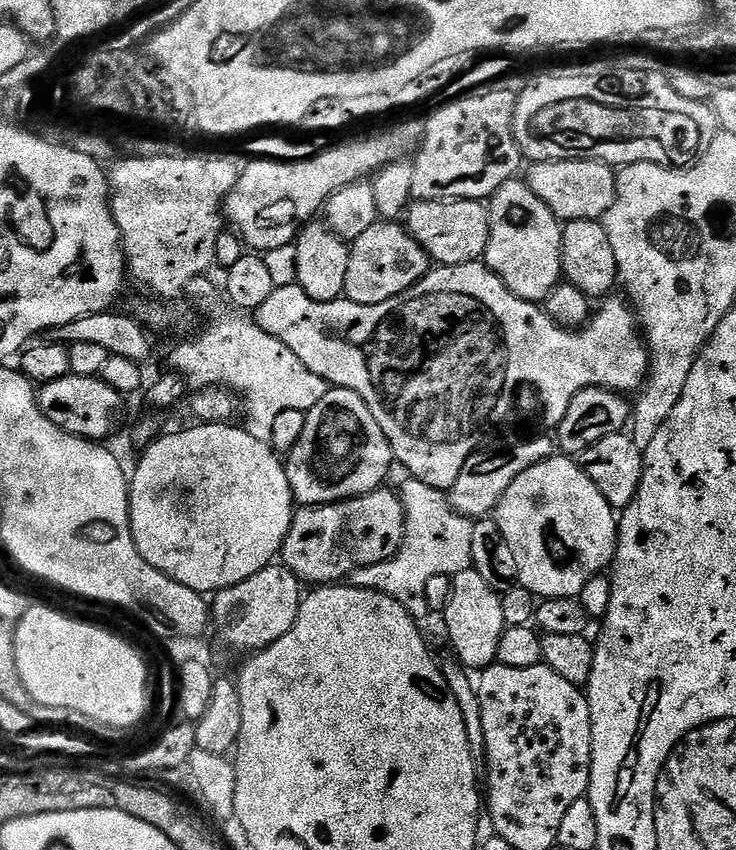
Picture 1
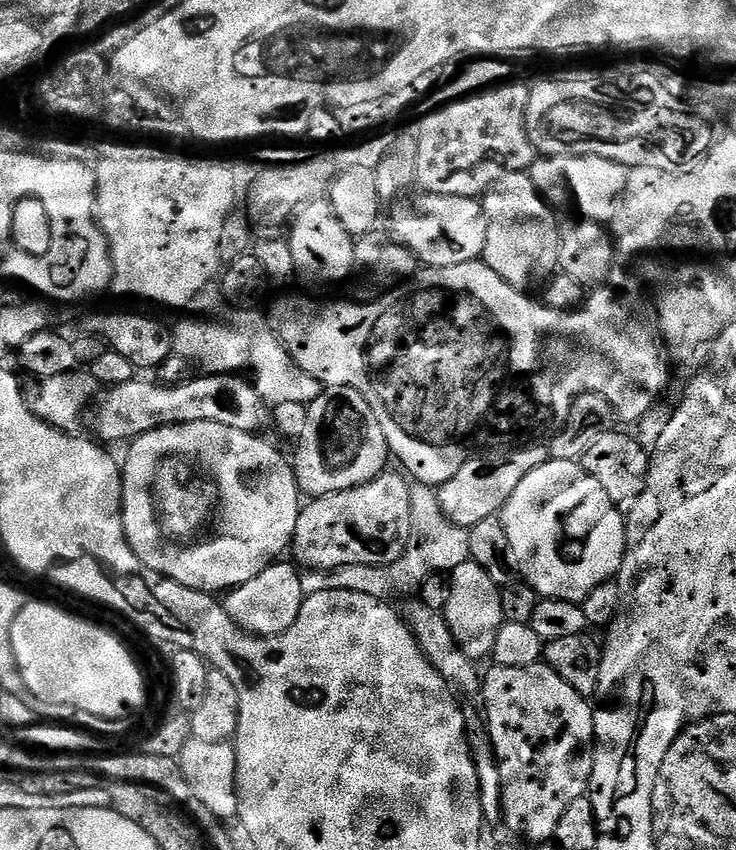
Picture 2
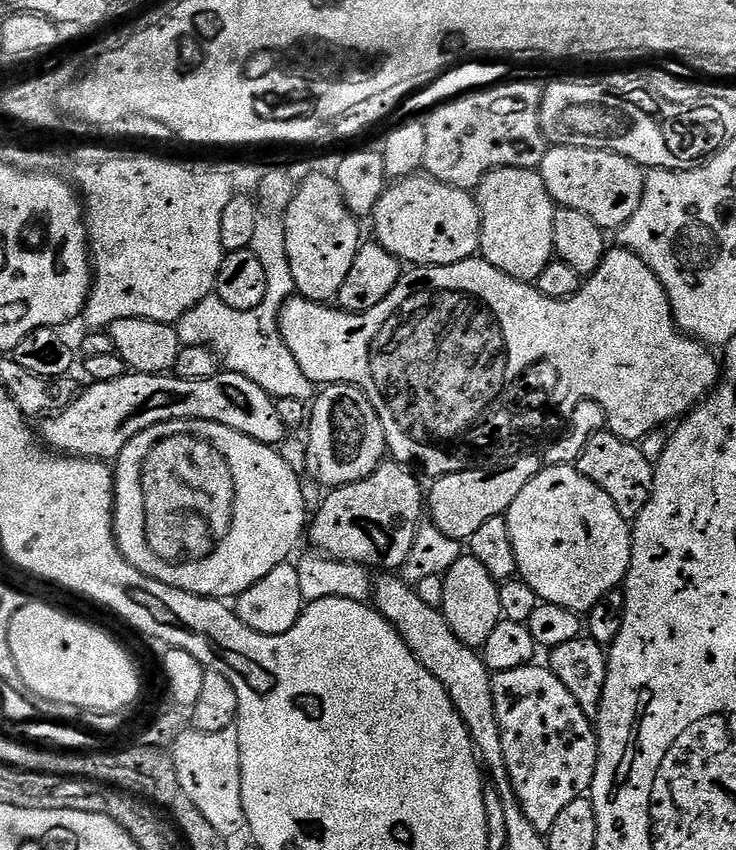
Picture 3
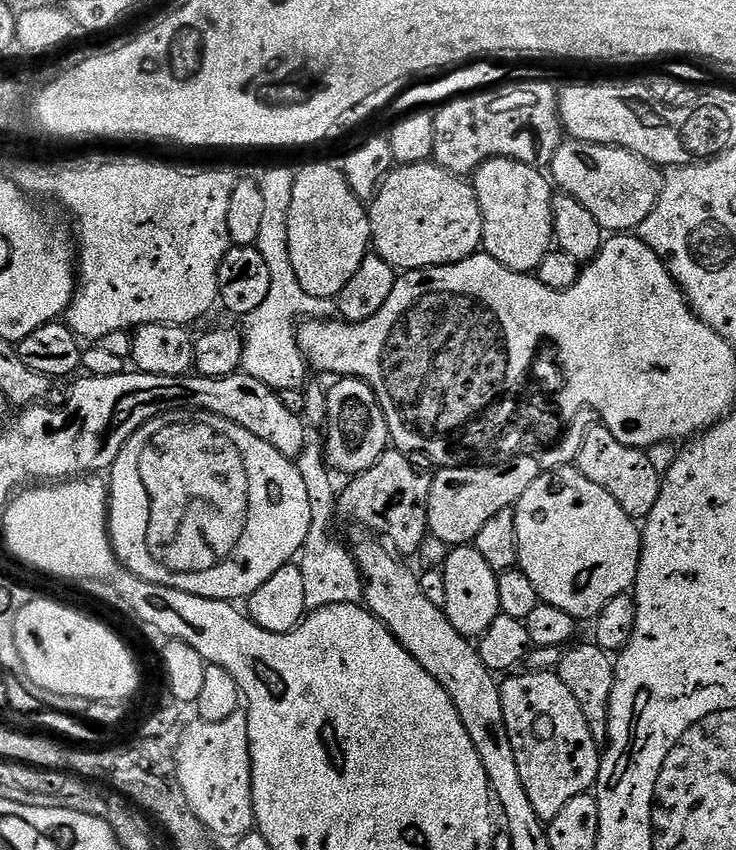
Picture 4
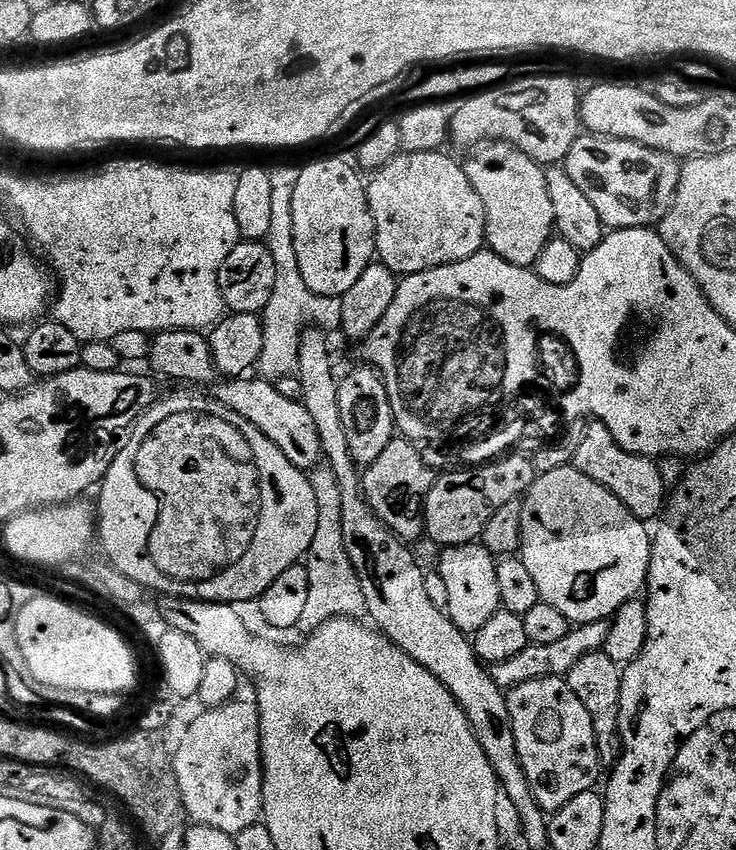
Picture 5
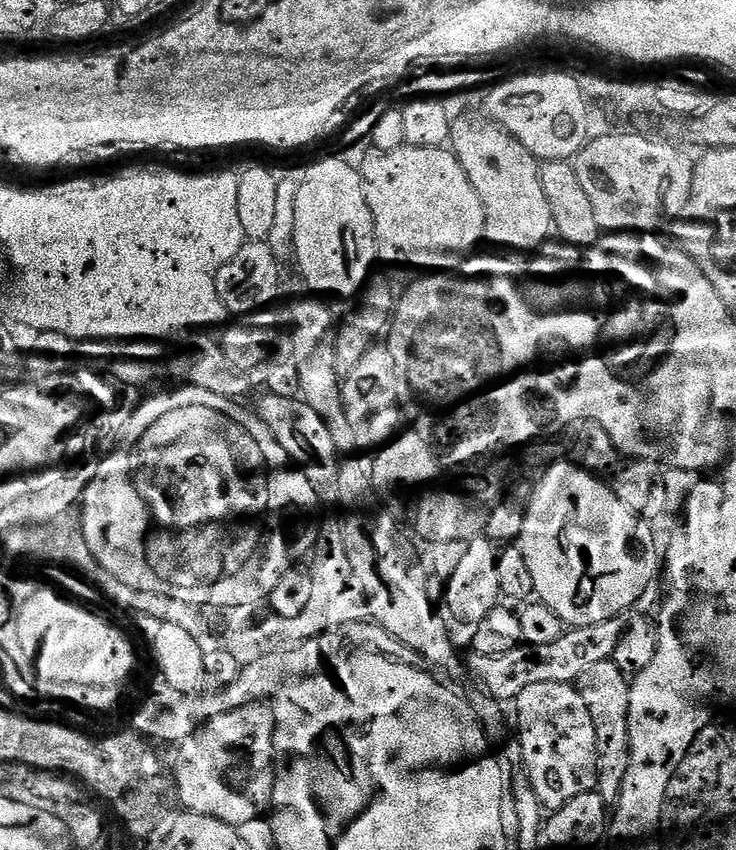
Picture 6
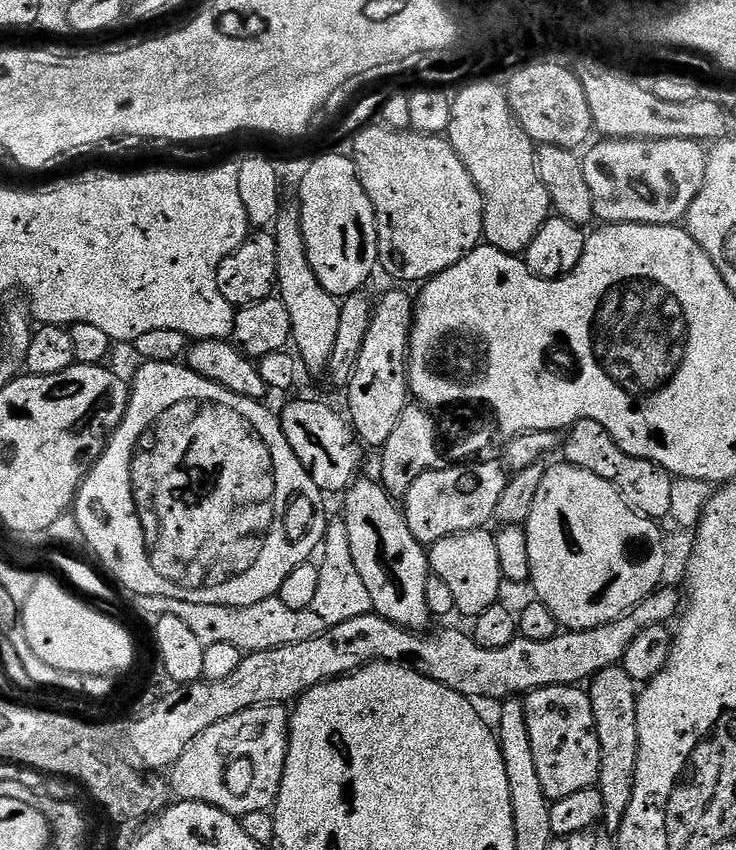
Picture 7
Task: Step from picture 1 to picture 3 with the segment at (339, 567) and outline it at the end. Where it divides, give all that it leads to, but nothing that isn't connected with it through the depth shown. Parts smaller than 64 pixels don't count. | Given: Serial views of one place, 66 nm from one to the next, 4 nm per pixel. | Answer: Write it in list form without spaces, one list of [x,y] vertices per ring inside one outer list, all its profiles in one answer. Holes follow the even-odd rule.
[[[382,462],[376,469],[371,472],[366,478],[362,478],[358,482],[353,484],[347,484],[341,488],[333,488],[327,493],[328,497],[320,504],[320,509],[315,509],[314,515],[310,520],[310,527],[307,529],[306,536],[310,541],[312,539],[312,544],[317,553],[323,554],[333,560],[343,560],[346,564],[363,564],[365,568],[369,570],[375,570],[375,568],[380,568],[376,570],[400,570],[403,569],[406,558],[410,558],[410,550],[414,546],[414,538],[418,534],[420,525],[426,516],[426,492],[422,487],[420,489],[420,484],[416,481],[416,476],[411,467],[398,464],[395,462]]]

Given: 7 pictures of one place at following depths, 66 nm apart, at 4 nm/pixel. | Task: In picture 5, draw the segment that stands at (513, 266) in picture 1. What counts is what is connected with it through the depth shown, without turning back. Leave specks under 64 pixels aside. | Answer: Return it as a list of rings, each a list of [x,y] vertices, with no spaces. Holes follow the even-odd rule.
[[[489,142],[475,149],[469,156],[472,157],[466,160],[466,171],[470,186],[478,190],[478,198],[482,198],[482,206],[486,210],[484,239],[487,247],[514,266],[532,268],[546,242],[554,236],[554,206],[550,206],[550,194],[546,194],[545,169],[510,144]]]

